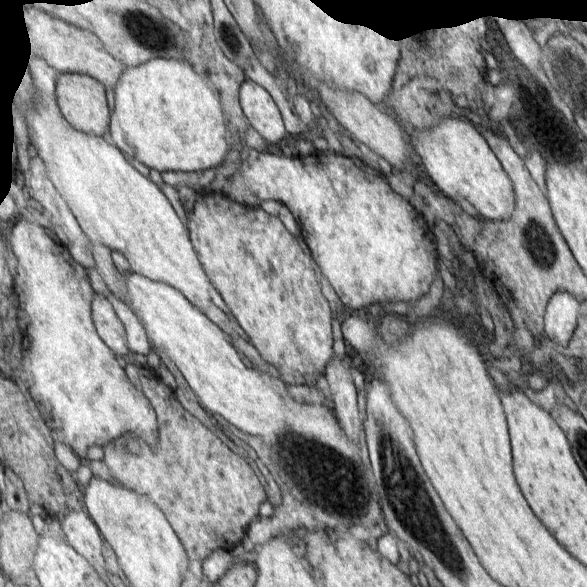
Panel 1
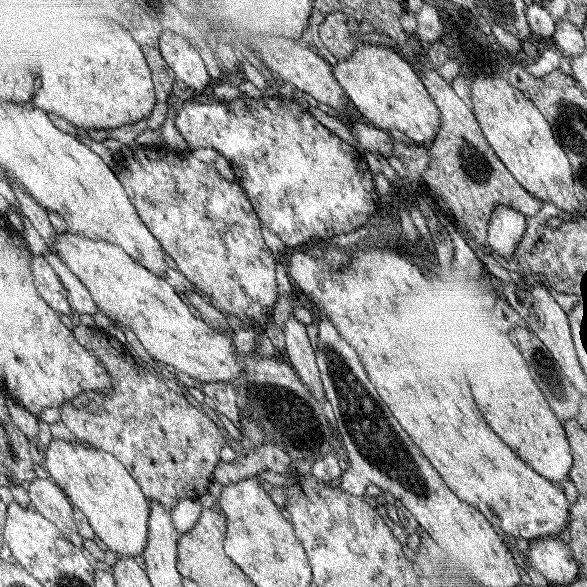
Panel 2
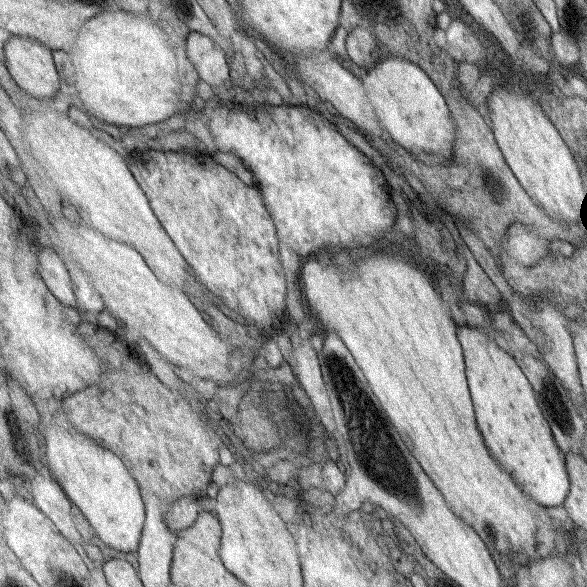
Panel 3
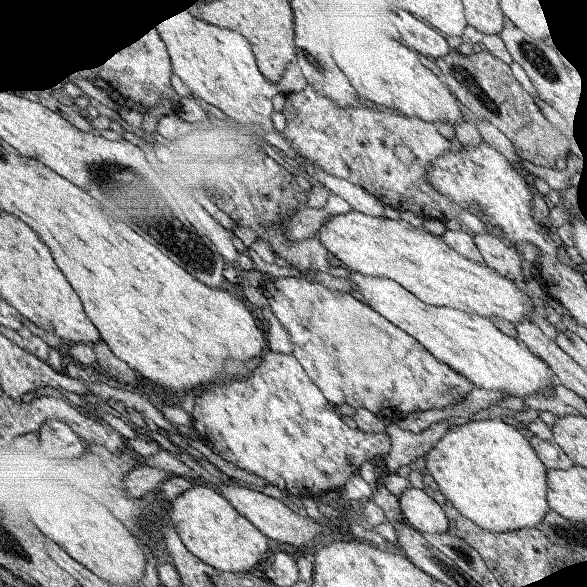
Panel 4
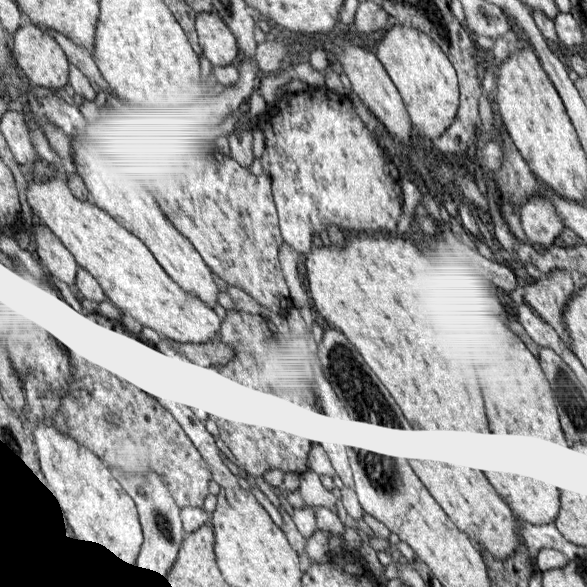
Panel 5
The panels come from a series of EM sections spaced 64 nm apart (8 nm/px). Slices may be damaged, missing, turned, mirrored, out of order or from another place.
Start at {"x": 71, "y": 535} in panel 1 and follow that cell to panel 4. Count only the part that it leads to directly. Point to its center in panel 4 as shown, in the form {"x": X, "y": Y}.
{"x": 423, "y": 40}

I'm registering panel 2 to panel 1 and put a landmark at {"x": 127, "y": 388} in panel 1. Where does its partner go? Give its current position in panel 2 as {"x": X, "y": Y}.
{"x": 77, "y": 349}

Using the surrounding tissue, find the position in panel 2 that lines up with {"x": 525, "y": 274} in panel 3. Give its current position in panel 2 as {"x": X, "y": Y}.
{"x": 514, "y": 251}

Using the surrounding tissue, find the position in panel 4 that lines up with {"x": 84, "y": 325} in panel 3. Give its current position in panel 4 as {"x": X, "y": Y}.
{"x": 453, "y": 217}

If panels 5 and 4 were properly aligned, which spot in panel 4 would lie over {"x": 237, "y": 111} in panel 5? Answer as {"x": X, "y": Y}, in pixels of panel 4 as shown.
{"x": 378, "y": 453}

